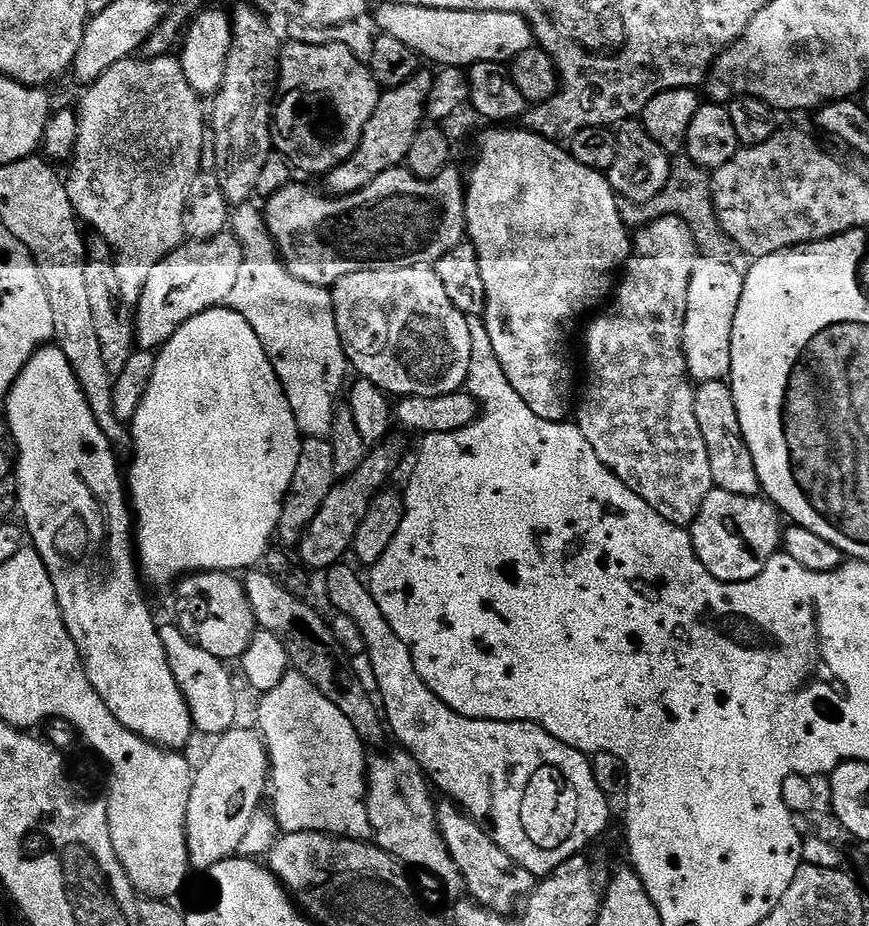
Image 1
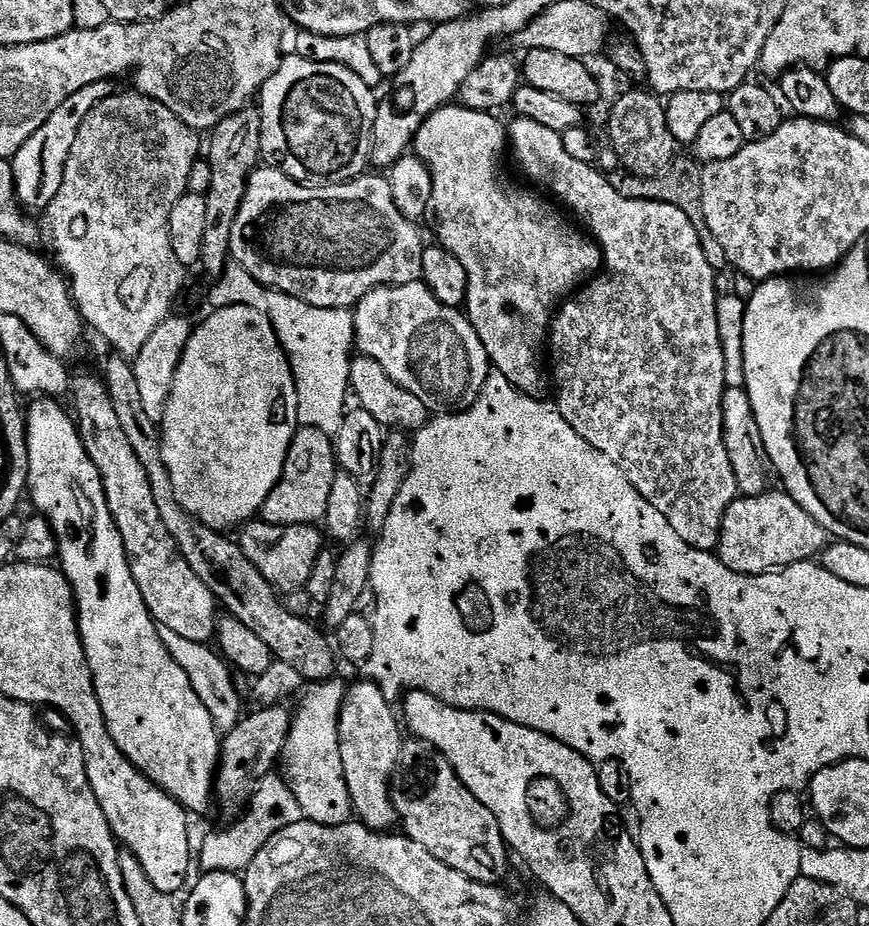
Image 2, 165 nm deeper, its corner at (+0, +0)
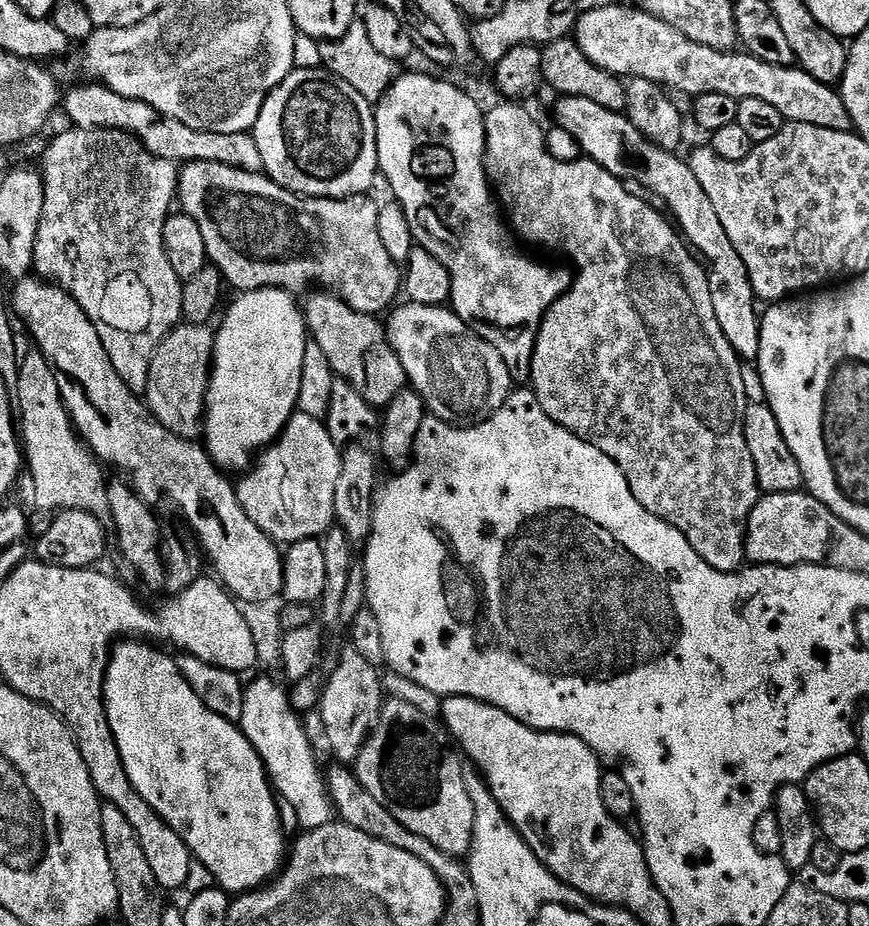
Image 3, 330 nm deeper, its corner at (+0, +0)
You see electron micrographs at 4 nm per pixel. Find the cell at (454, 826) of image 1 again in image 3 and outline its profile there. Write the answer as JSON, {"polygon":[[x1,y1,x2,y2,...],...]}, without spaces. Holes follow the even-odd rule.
{"polygon":[[388,698,380,708,376,725,368,733,367,742,356,755,354,771,360,785,377,802,382,802,385,810,394,814,406,830,414,830,414,834,426,838,446,855,464,858,472,849,474,802,470,802,470,794,466,794,466,785,462,782,461,757,447,731,435,719,422,714,409,702]]}

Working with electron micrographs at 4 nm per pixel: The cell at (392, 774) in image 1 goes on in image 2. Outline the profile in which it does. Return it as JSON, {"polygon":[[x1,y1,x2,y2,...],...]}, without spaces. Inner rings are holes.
{"polygon":[[361,679,359,683,345,694,344,705,340,708,338,735,342,750,342,768,359,823,373,828,375,832,388,832,398,824,389,781,396,773,396,763,400,757,402,724,394,704,386,700,377,684,368,679]]}

